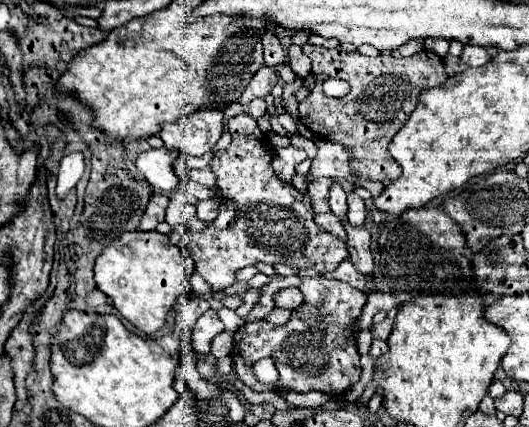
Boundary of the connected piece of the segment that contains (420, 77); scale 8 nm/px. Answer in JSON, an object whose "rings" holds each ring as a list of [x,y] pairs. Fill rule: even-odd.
{"rings":[[[313,43],[303,45],[305,55],[313,61],[315,87],[305,101],[299,103],[299,119],[313,133],[341,143],[349,153],[351,173],[369,181],[393,181],[401,175],[401,165],[389,155],[389,139],[403,127],[413,113],[419,93],[443,85],[447,73],[443,61],[433,51],[419,51],[411,57],[365,57],[357,51],[325,49]],[[327,79],[343,79],[351,85],[345,97],[327,97],[321,89]]]}

